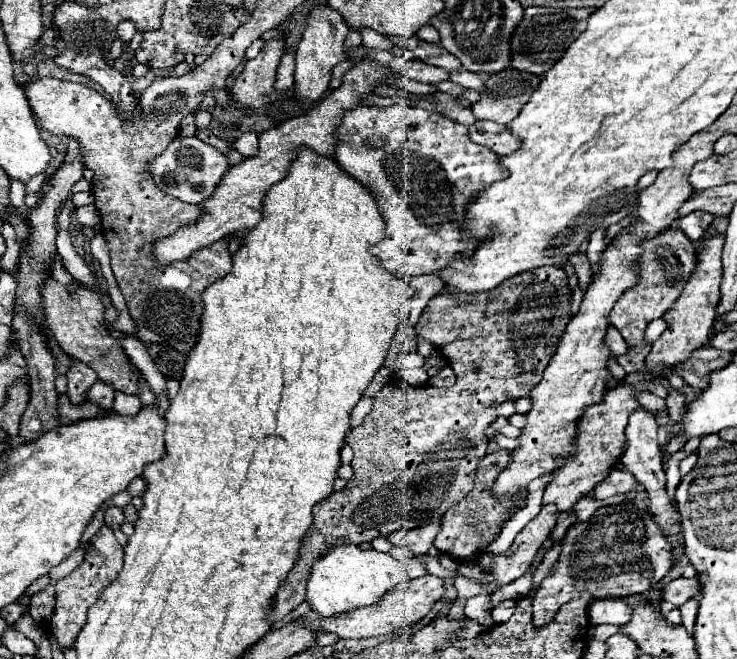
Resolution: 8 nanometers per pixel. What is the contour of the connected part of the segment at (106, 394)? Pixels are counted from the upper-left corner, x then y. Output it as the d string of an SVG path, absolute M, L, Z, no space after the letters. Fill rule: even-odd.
M96 381L88 391L88 401L110 411L112 403L114 403L114 389L110 385L106 385L104 381Z

